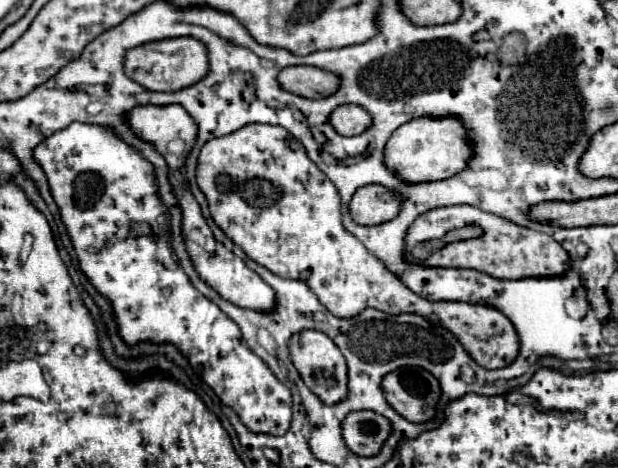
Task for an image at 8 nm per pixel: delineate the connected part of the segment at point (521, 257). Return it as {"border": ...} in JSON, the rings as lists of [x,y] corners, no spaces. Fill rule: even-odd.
{"border":[[[452,205],[438,207],[422,217],[418,217],[410,226],[406,235],[405,251],[414,248],[414,263],[436,265],[436,267],[472,268],[500,279],[524,279],[524,277],[542,277],[542,275],[562,275],[570,265],[566,251],[560,243],[554,243],[550,235],[520,227],[508,219],[502,219],[494,213],[486,213],[474,205]],[[464,225],[482,225],[482,235],[478,239],[464,239],[454,243],[444,243],[442,237]]]}

